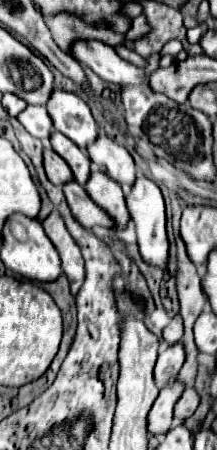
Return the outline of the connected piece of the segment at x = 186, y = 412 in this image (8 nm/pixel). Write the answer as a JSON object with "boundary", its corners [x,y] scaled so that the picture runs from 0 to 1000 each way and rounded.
{"boundary":[[[862,862],[834,884],[816,889],[816,902],[806,902],[806,933],[816,938],[843,938],[853,929],[871,929],[899,907],[917,902],[917,876],[889,867],[889,862]]]}

